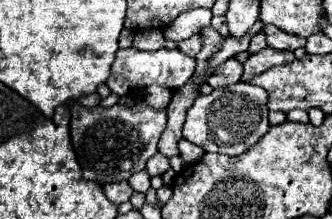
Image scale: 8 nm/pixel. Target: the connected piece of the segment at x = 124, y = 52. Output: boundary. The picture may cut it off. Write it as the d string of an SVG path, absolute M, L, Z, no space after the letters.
M134 47L118 49L116 59L112 63L112 73L110 73L106 85L116 95L128 95L128 89L142 89L142 87L152 85L152 83L160 83L162 87L176 91L194 75L194 69L196 69L194 57L188 57L176 49L172 49L172 51L168 51L168 49L138 51Z

